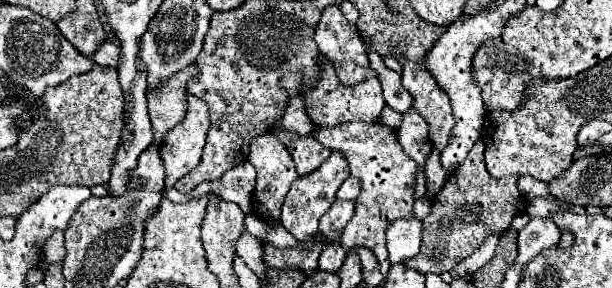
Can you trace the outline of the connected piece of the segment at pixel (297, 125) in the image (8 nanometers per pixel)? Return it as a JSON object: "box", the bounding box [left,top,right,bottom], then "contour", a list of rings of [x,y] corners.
{"box":[282,95,316,135],"contour":[[[294,95],[290,97],[290,103],[288,103],[288,111],[286,111],[286,117],[282,117],[282,127],[286,131],[294,131],[298,135],[308,135],[316,129],[316,125],[312,123],[308,111],[304,111],[304,97],[302,95]]]}

